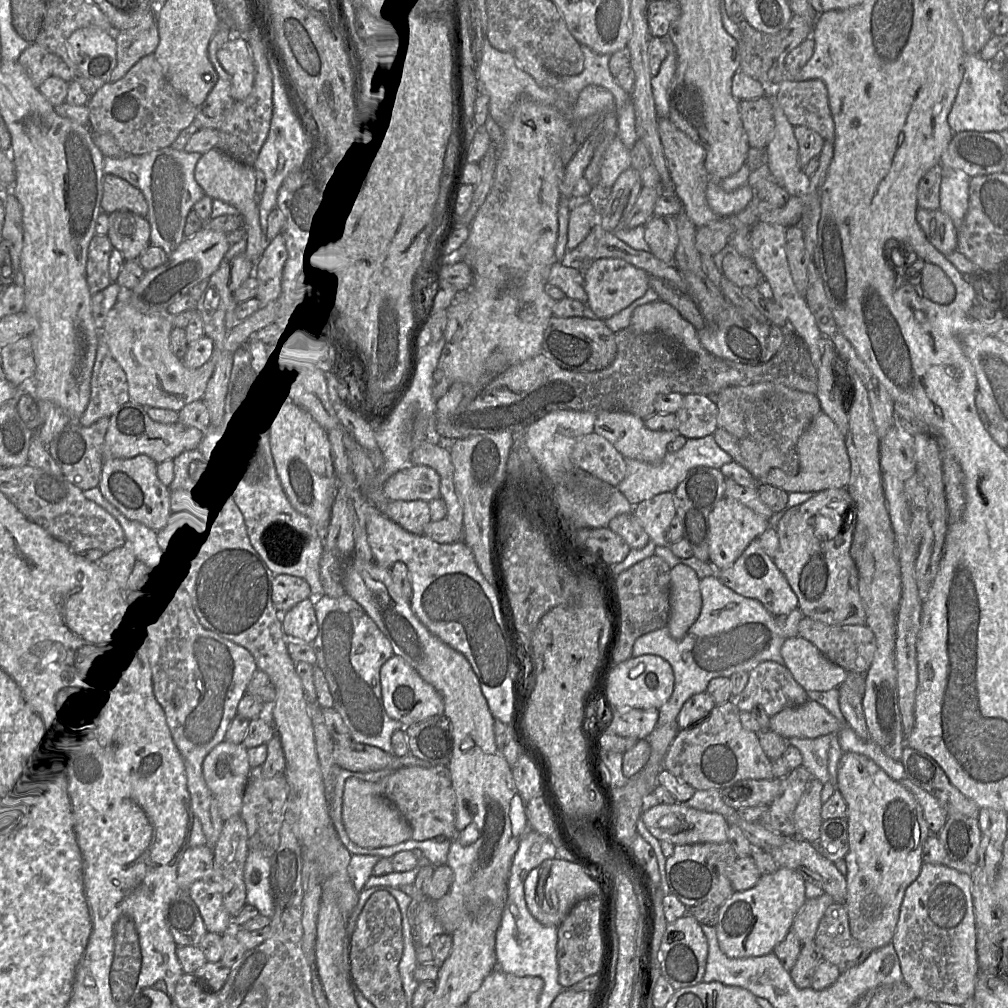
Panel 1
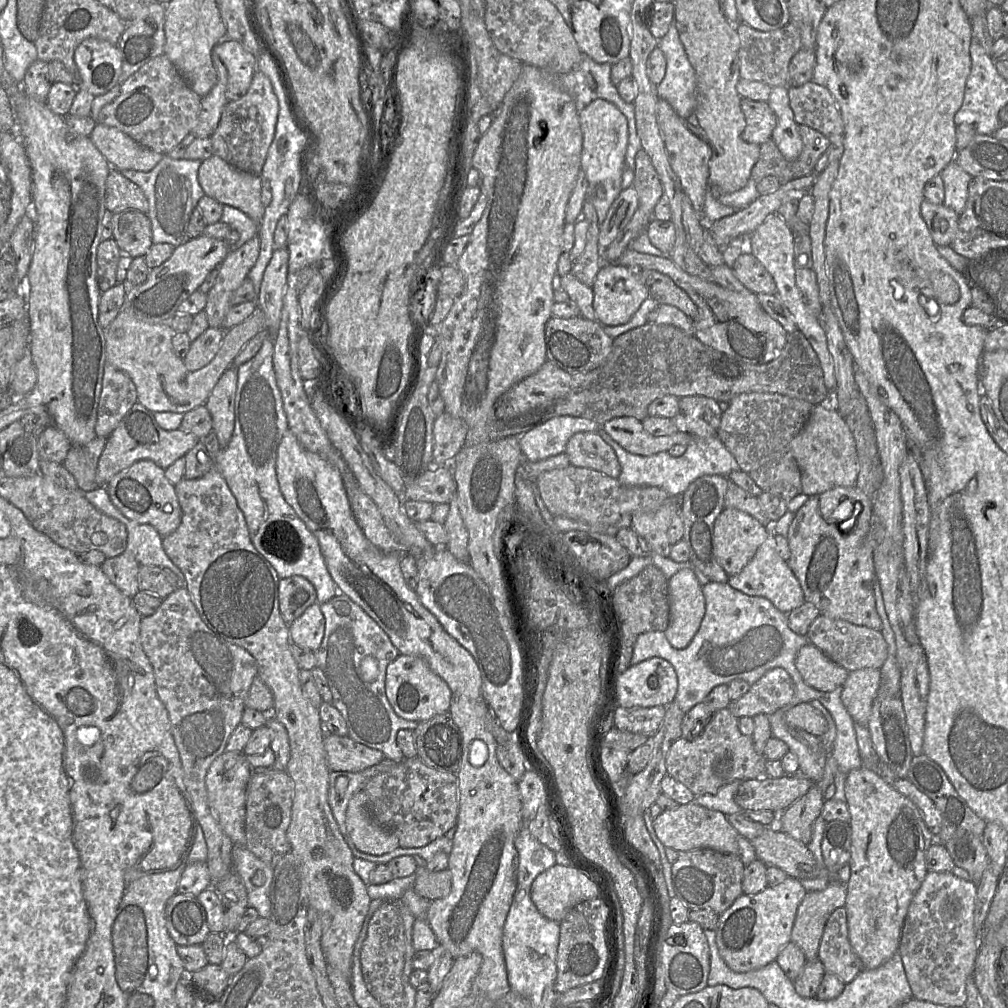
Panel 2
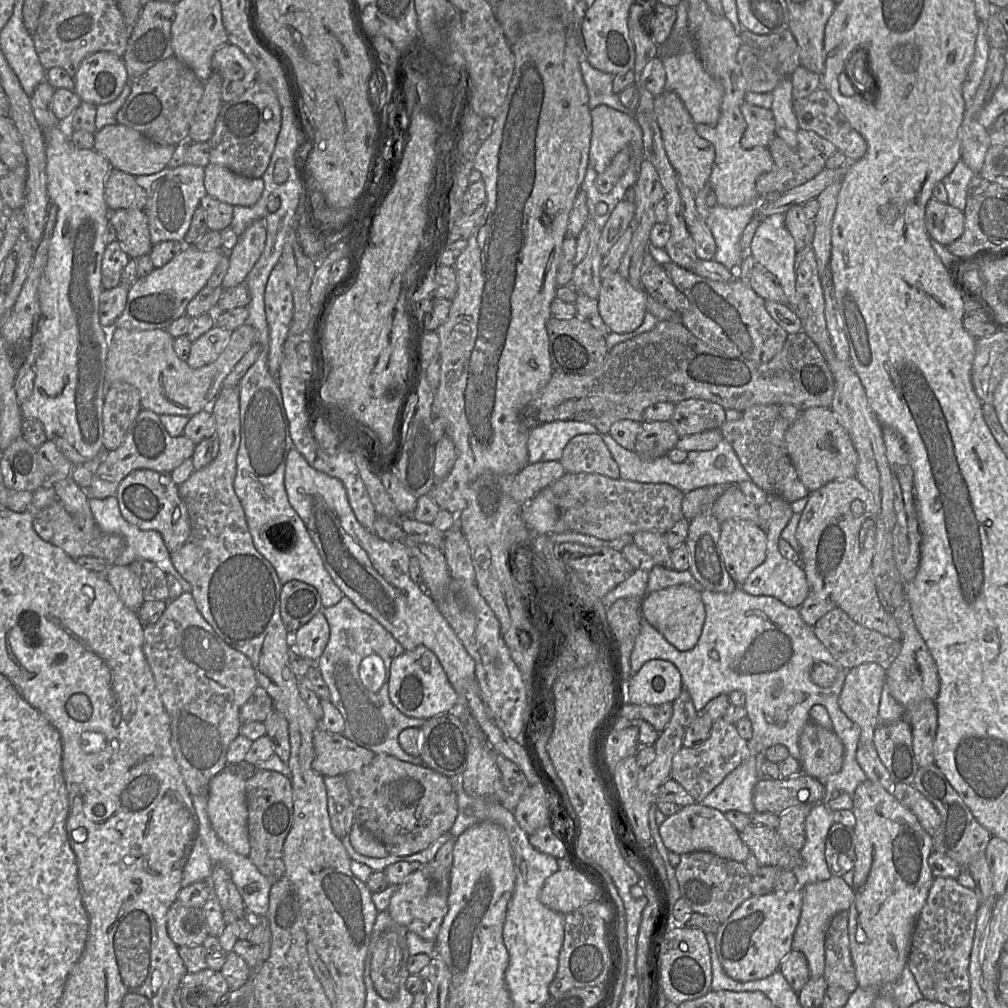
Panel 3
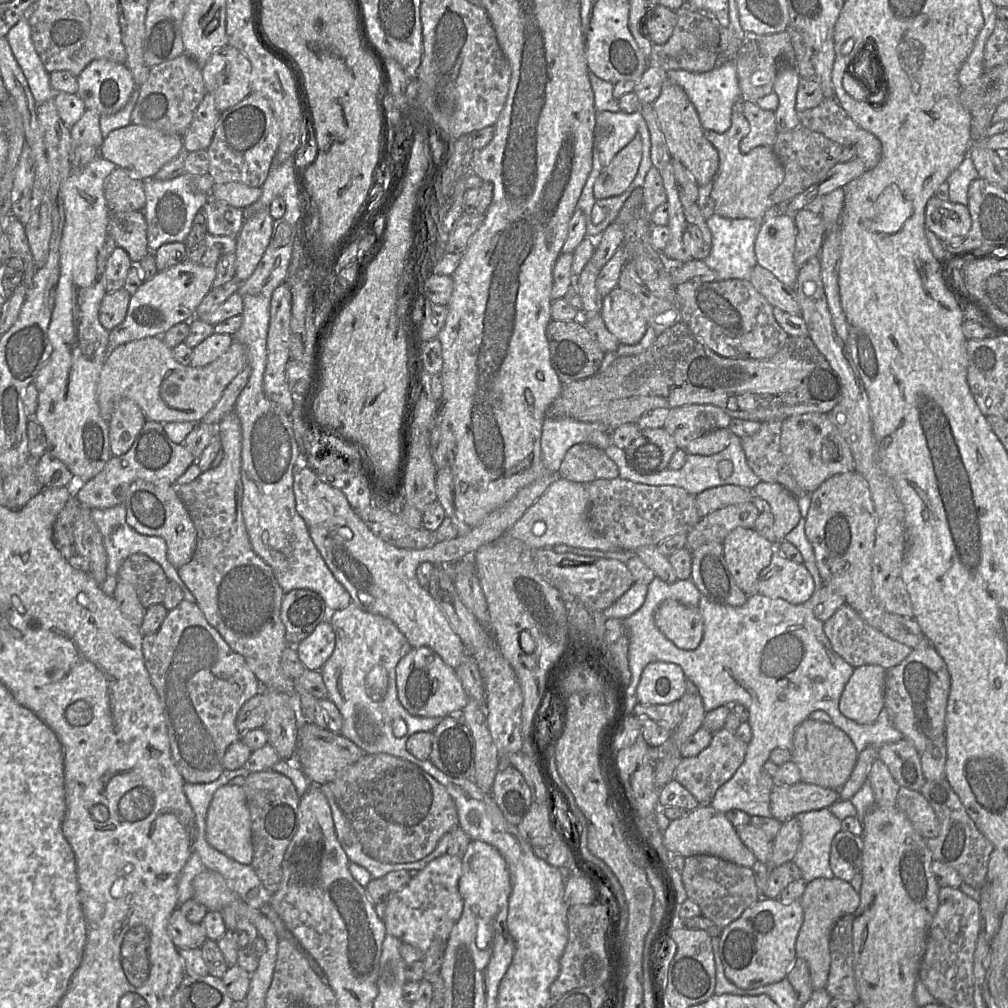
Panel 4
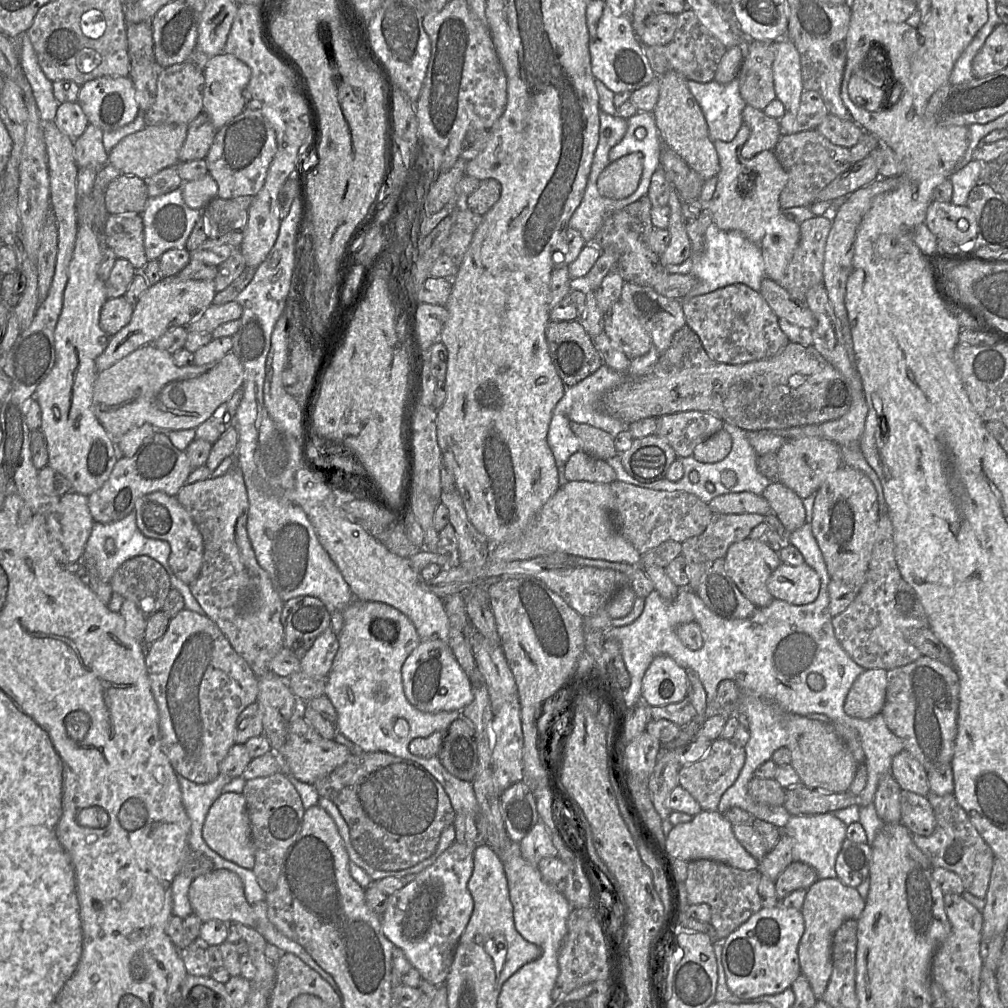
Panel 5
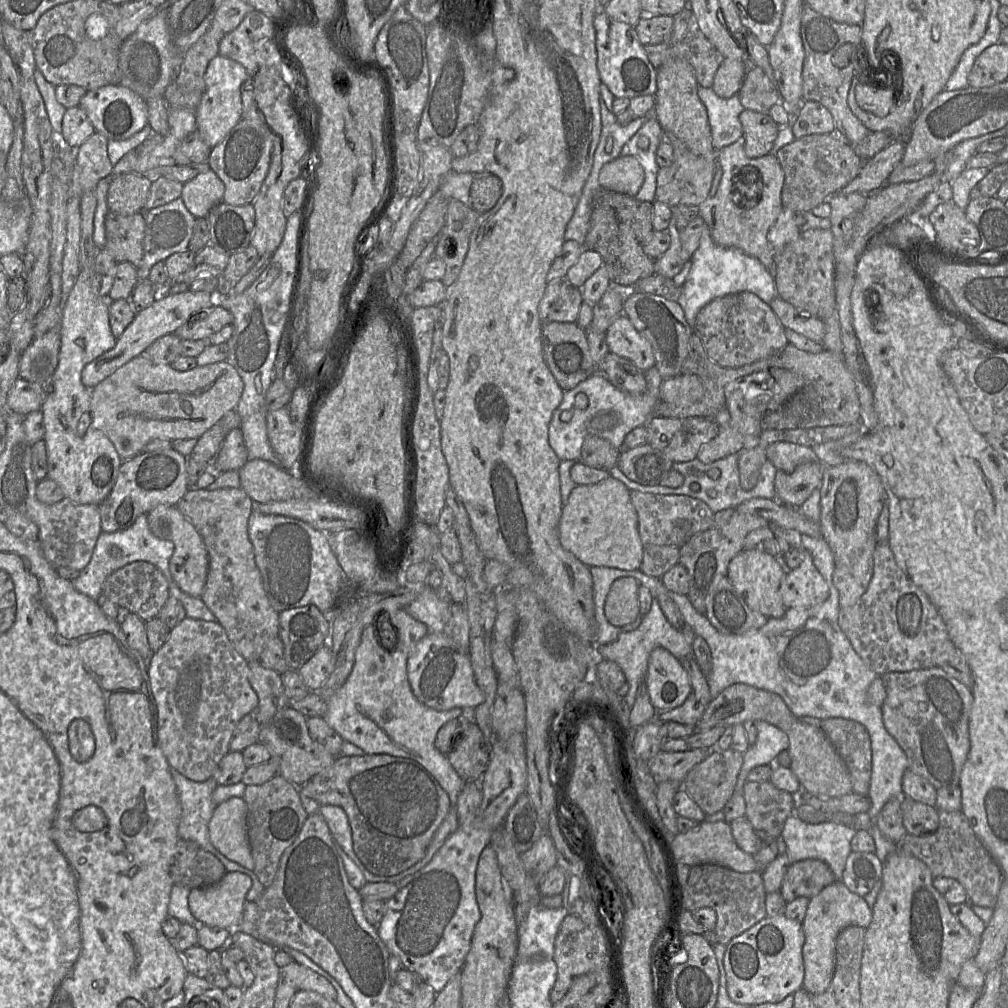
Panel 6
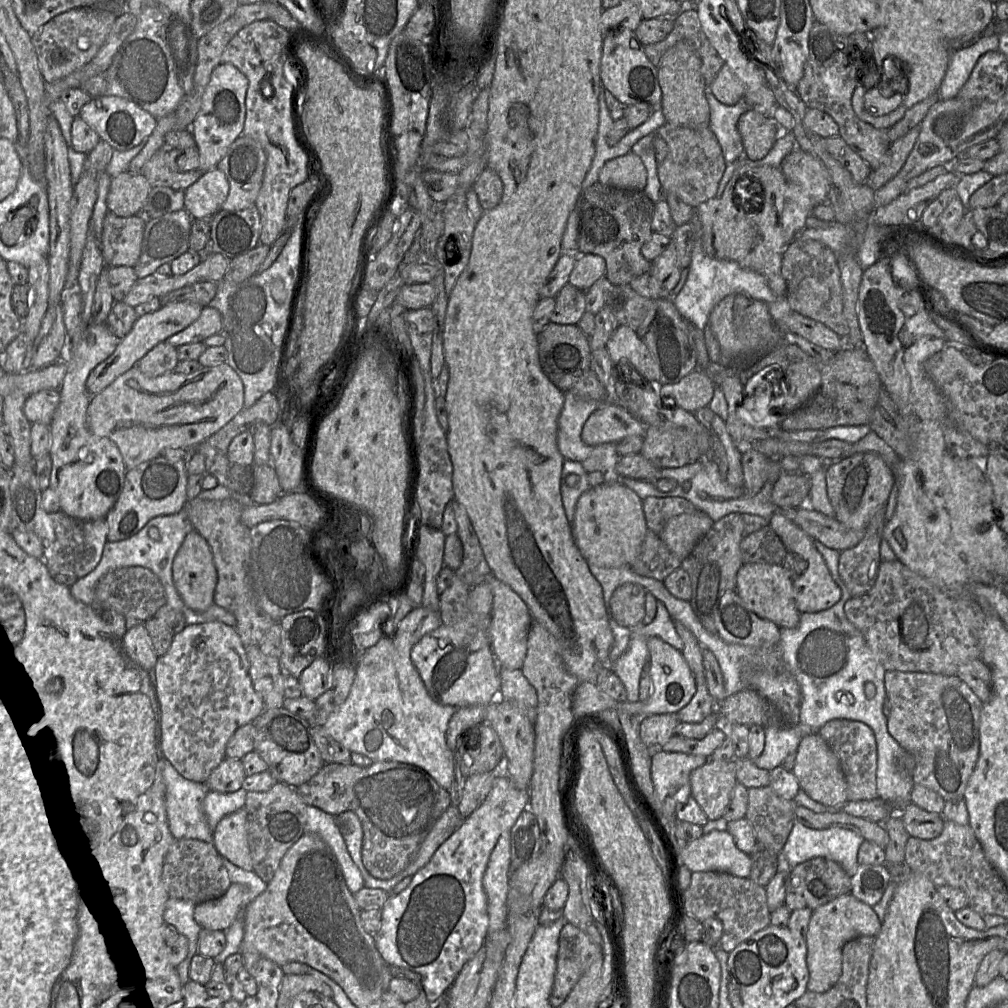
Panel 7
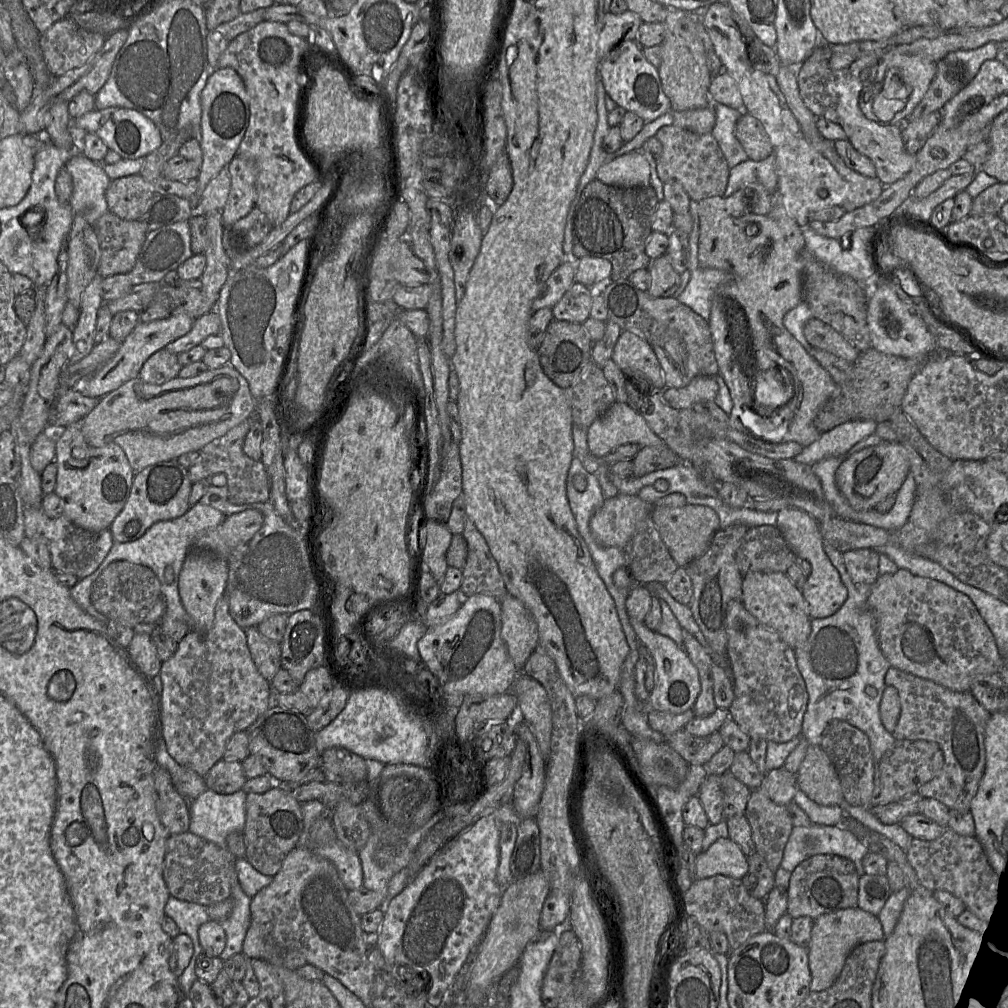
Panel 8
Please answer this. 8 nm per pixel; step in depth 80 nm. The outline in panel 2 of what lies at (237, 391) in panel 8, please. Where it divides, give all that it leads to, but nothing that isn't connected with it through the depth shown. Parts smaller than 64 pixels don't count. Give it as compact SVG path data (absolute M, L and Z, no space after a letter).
M257 309L242 323L225 330L220 348L209 364L197 371L189 371L184 361L174 352L169 323L150 324L140 321L121 310L113 322L104 329L107 362L126 373L137 390L137 402L151 412L186 413L206 403L222 374L247 342L266 328L266 317Z

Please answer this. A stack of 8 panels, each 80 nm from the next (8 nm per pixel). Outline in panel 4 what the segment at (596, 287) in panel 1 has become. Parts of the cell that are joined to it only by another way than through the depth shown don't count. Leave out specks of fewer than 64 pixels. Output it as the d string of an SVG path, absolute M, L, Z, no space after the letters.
M619 286L603 297L601 317L619 344L636 345L647 331L641 302Z

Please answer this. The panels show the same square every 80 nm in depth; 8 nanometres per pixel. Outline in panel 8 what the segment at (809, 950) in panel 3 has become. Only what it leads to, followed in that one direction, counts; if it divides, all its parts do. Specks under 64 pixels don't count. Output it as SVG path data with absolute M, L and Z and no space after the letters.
M859 907L819 916L813 922L808 948L808 964L811 972L810 992L829 989L840 976L846 958L856 946L870 941L884 941L885 938L878 917Z

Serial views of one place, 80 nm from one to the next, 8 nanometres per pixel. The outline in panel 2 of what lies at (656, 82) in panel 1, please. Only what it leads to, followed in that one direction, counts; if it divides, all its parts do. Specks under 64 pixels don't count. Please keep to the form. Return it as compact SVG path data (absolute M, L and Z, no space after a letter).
M673 19L666 35L658 41L666 59L665 76L657 85L657 95L687 120L697 107L696 73L679 38Z

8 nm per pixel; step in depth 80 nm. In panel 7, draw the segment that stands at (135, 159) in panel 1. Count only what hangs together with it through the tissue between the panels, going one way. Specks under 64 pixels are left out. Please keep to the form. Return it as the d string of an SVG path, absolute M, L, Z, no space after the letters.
M182 209L146 223L141 254L137 264L134 266L138 279L153 275L158 267L163 264L170 264L175 258L188 251L192 220L186 209Z

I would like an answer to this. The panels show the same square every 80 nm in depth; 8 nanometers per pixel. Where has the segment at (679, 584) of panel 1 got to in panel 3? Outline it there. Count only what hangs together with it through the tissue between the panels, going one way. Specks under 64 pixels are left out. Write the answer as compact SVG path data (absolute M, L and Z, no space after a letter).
M689 585L671 586L646 594L642 599L641 614L679 651L688 651L697 645L706 618L701 592Z

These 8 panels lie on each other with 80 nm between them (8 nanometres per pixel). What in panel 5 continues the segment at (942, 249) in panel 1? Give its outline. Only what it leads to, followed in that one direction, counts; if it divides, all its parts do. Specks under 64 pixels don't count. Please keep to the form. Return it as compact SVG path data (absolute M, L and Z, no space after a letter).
M932 201L928 207L925 223L937 240L945 238L949 241L967 243L977 235L977 222L975 215L968 206L958 206L952 202Z

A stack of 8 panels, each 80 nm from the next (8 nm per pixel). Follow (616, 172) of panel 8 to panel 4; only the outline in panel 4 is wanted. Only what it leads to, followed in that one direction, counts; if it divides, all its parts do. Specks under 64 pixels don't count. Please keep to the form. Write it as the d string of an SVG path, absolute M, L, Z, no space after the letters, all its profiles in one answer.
M636 136L603 168L594 185L597 199L624 193L635 179L642 159L642 143Z

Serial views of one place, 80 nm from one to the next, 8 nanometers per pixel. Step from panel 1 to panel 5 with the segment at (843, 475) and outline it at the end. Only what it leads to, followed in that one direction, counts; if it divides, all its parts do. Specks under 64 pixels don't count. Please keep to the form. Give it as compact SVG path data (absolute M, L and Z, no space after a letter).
M799 437L786 439L777 453L778 479L801 499L815 493L825 479L843 466L841 446L837 443L818 437Z

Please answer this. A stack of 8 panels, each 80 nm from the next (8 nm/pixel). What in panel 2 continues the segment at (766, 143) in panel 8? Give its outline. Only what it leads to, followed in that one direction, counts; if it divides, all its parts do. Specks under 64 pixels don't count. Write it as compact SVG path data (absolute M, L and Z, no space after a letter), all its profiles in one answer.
M742 98L740 106L746 122L743 140L758 146L769 141L776 126L776 116L768 103Z

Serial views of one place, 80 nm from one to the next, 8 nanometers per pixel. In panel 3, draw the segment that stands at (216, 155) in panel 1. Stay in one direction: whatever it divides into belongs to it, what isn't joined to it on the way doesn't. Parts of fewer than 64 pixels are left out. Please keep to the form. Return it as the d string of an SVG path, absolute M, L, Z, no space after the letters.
M209 163L204 167L204 186L208 195L232 206L249 207L261 197L264 182L261 178L248 178Z

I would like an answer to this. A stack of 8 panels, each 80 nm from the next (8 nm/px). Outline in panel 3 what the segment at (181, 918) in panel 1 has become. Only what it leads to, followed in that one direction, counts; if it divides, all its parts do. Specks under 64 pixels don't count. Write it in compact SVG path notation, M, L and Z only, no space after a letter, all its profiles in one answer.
M176 900L167 913L167 932L178 947L202 945L209 936L203 908L189 907Z

